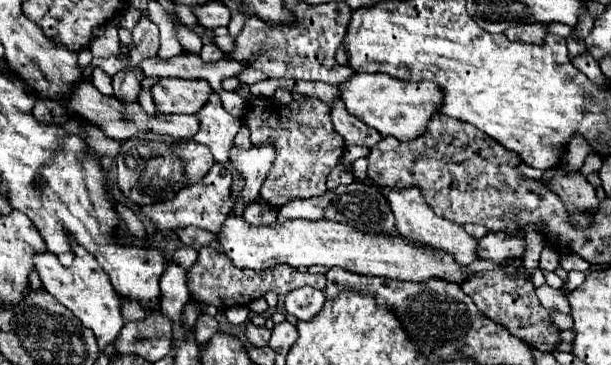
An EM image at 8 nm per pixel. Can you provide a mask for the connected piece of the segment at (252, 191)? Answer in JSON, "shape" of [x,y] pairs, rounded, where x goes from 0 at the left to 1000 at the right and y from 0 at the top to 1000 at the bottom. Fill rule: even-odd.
{"shape":[[[445,389],[416,395],[409,411],[390,411],[380,400],[376,444],[399,482],[403,510],[393,532],[393,553],[412,553],[426,532],[426,504],[439,482],[445,449],[452,438],[452,405]]]}

